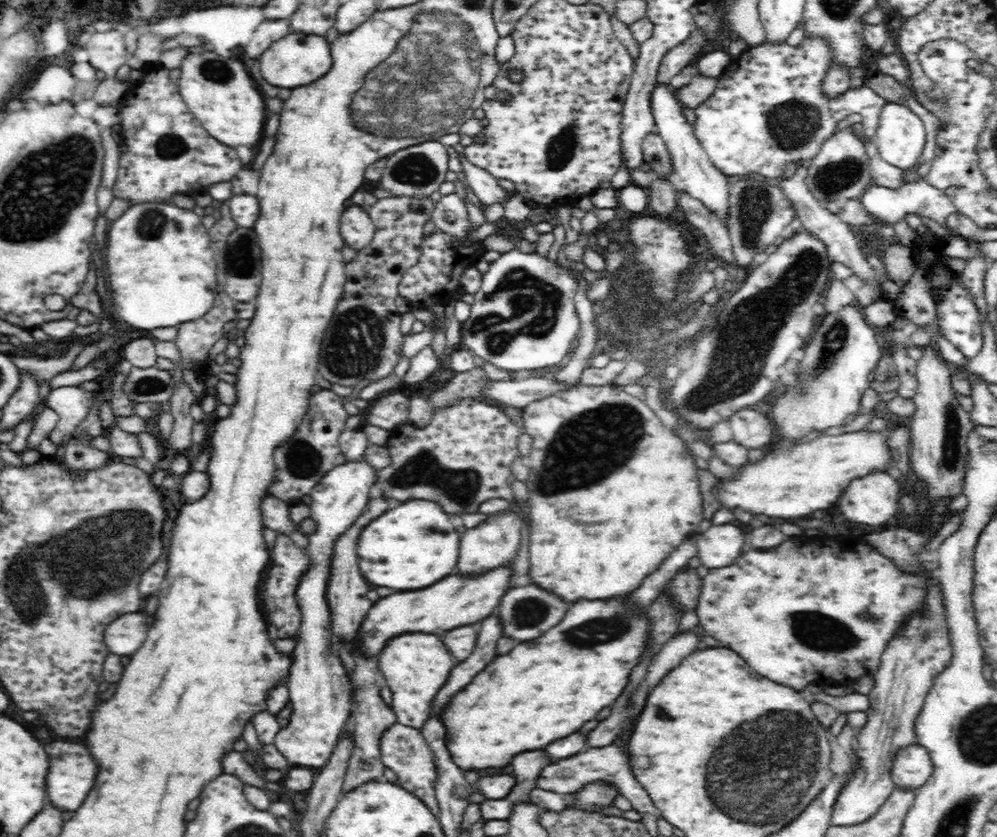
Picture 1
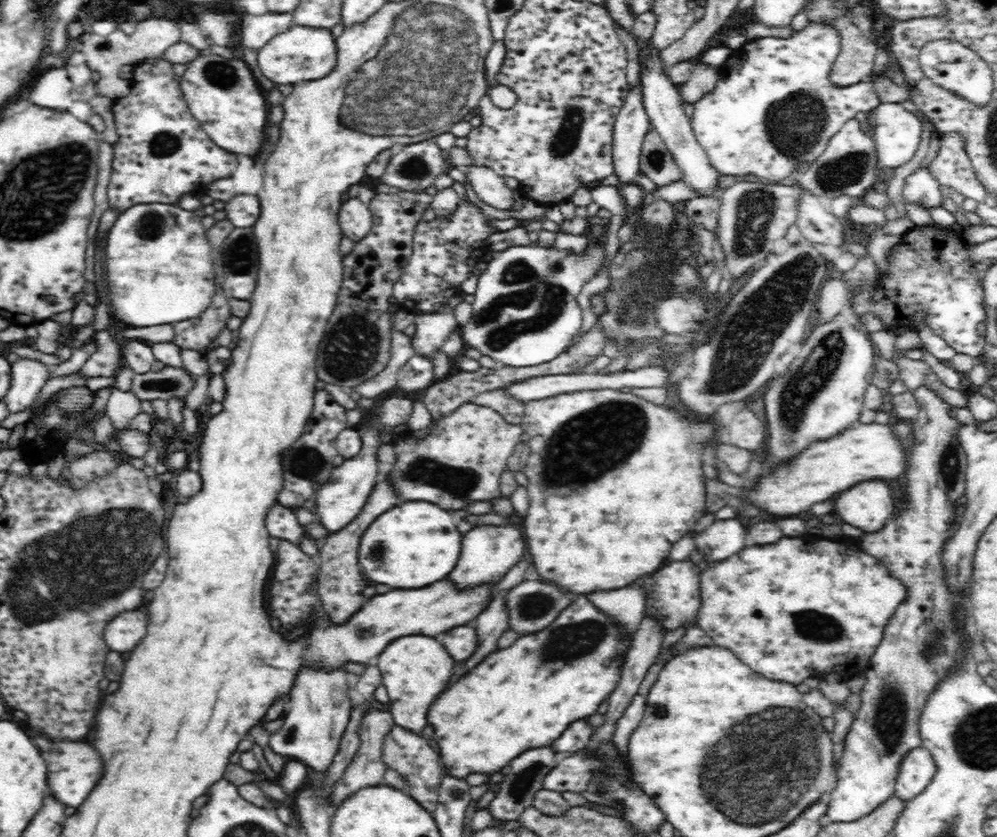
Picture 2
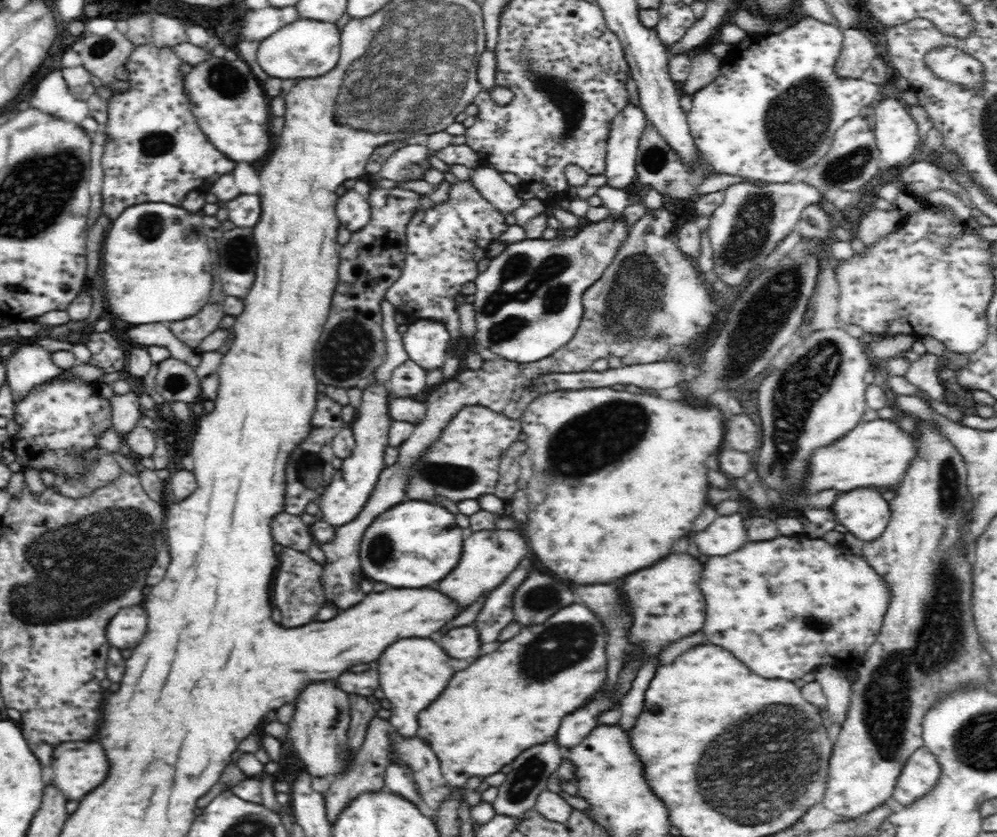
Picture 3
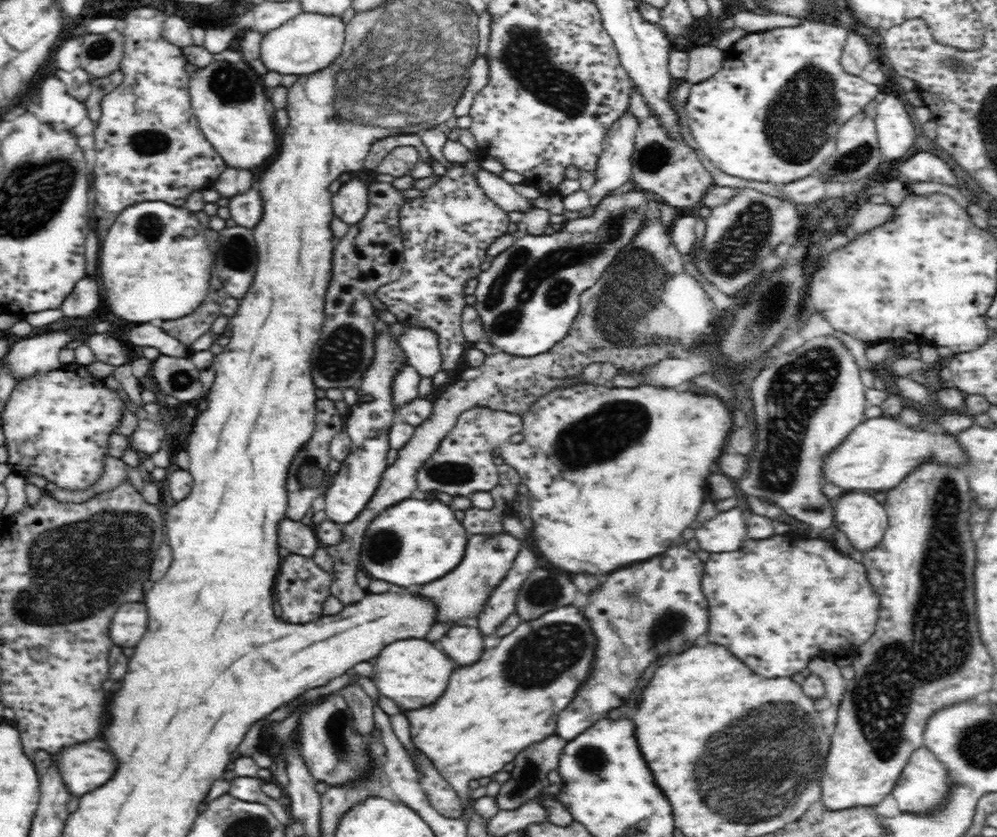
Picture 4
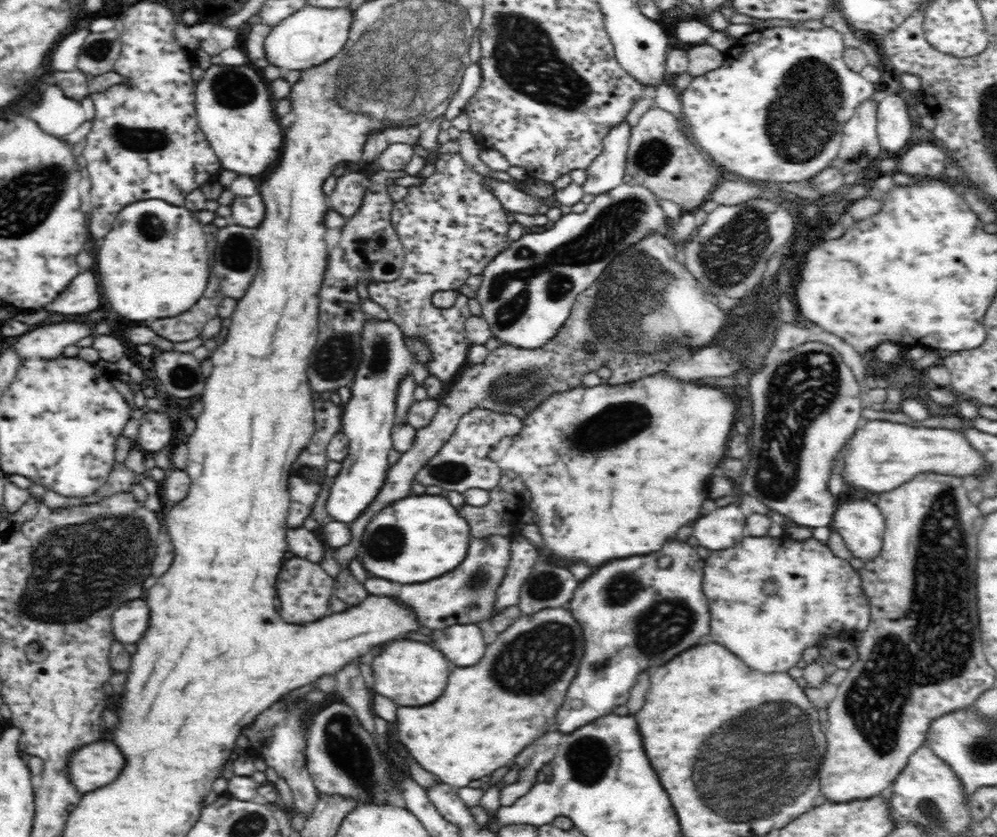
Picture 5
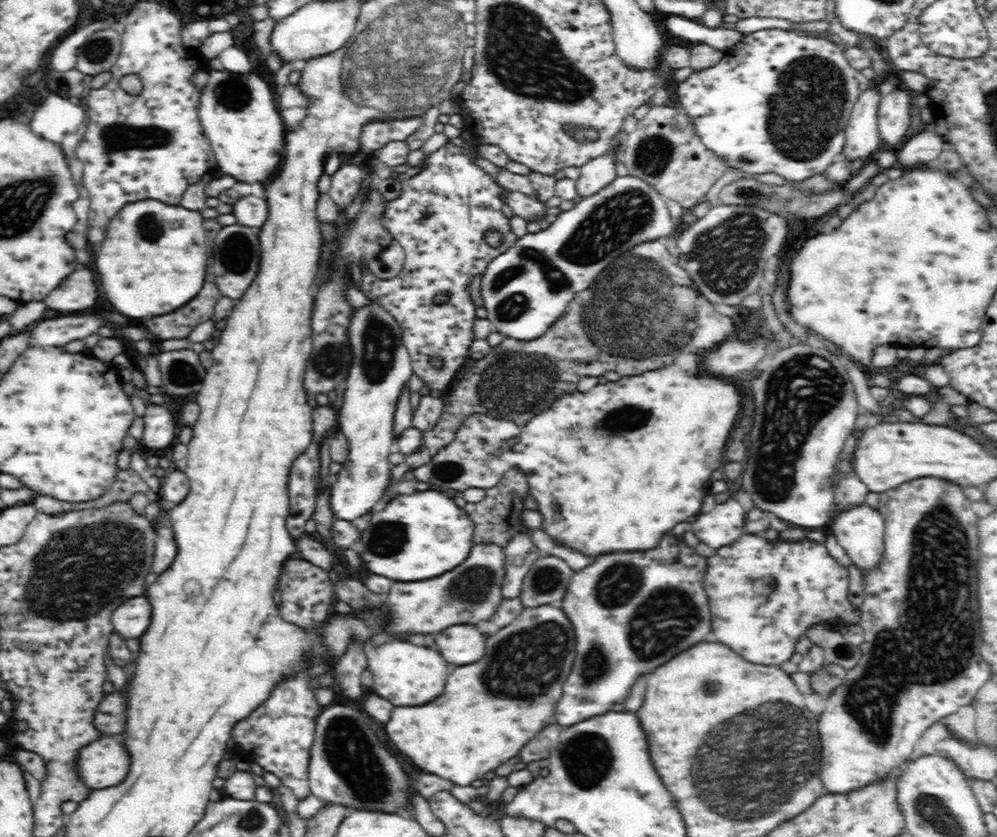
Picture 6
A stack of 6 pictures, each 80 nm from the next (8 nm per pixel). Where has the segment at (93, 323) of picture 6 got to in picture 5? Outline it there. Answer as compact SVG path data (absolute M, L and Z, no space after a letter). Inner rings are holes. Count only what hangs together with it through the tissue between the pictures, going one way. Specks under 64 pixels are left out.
M60 322L40 326L32 332L15 337L15 349L22 360L28 358L56 358L63 354L70 344L76 344L80 339L92 334L90 324L82 322Z

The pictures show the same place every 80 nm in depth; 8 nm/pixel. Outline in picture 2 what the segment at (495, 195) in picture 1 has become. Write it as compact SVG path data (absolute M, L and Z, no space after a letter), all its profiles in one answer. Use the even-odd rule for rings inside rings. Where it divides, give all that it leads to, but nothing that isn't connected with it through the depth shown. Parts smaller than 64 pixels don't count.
M476 164L461 166L460 170L467 174L474 192L485 204L498 210L511 210L515 203L514 189L506 185L503 176L491 168Z

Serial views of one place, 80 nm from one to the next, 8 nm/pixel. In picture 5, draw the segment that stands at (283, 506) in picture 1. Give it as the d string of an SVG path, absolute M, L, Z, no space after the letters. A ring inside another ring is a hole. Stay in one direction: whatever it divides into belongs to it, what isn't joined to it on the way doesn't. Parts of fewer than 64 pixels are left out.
M304 527L296 530L288 529L286 533L286 542L290 552L294 552L296 557L321 562L329 554L328 548L320 541L313 532L309 532Z

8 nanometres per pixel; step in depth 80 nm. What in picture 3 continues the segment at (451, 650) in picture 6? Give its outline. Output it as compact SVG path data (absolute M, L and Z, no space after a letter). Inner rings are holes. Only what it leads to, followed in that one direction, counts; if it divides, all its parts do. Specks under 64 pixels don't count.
M462 626L462 628L454 628L448 634L440 636L438 634L438 644L442 644L442 648L446 648L446 652L452 658L458 660L468 660L468 658L478 658L481 647L479 632L476 628L470 626Z

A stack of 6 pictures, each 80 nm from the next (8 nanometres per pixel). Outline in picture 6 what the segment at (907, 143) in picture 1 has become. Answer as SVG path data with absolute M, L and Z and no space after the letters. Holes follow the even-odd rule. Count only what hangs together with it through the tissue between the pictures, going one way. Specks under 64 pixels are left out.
M895 88L882 95L879 102L877 125L881 138L886 144L896 146L908 136L910 124L910 95L903 89Z

